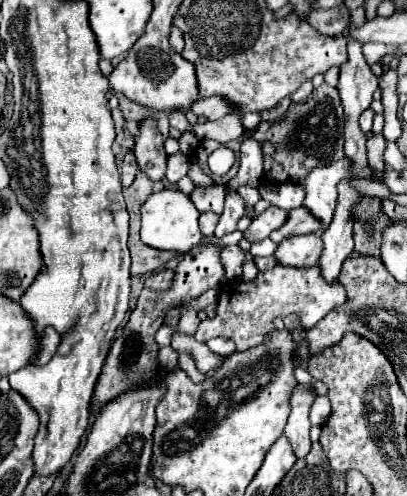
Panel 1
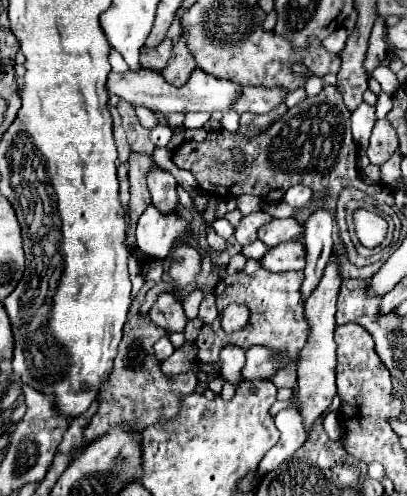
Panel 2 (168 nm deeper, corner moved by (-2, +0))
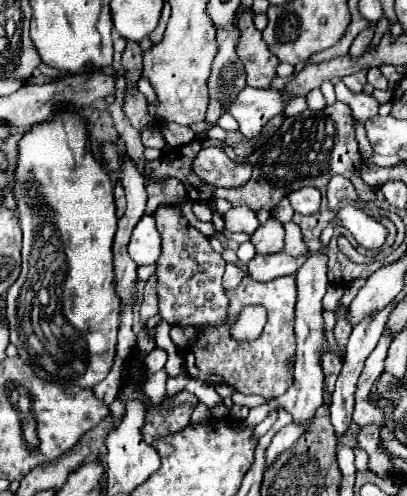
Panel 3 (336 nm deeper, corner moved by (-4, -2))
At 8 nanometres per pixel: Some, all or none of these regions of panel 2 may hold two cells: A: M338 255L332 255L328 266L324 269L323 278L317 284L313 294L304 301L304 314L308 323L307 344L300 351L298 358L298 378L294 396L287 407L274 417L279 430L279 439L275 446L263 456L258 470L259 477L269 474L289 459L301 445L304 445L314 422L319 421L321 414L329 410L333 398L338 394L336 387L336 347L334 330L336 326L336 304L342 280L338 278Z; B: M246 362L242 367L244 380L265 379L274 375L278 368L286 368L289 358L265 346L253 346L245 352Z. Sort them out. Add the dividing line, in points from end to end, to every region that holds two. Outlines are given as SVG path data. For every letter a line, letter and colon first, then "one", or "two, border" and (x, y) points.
A: two, border (293, 397), (298, 401), (303, 425), (307, 431)
B: one

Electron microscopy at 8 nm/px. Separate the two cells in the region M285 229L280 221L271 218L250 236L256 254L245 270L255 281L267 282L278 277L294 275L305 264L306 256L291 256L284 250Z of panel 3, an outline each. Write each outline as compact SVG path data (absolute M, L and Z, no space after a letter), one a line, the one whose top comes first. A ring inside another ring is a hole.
M271 218L260 225L255 233L250 236L250 241L255 246L256 254L274 254L284 251L285 229L280 221Z
M285 250L274 254L255 254L245 270L255 281L267 282L286 275L295 276L305 260L305 255L291 256Z

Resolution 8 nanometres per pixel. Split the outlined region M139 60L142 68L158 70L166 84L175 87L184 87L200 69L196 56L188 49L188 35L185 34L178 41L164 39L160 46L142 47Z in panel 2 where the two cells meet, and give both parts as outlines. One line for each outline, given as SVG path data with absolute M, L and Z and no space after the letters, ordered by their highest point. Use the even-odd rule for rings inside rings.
M182 34L178 41L173 42L169 62L160 68L159 74L166 84L184 87L189 78L192 78L192 74L199 69L200 64L197 64L196 56L188 49L188 35Z
M164 39L160 46L150 48L142 47L139 60L142 68L160 70L160 68L169 62L172 54L173 41Z

